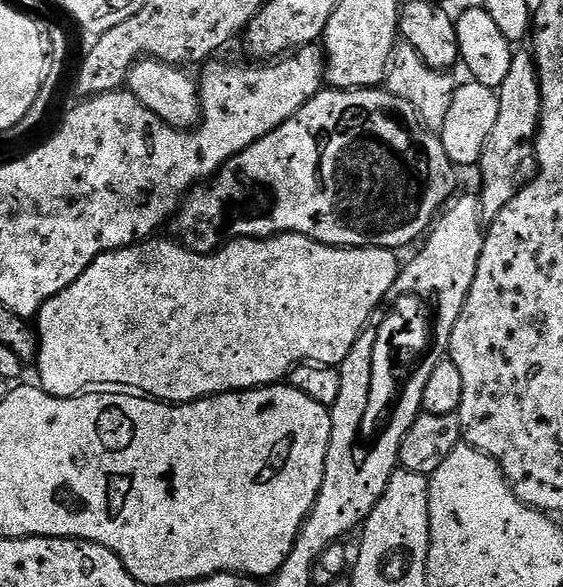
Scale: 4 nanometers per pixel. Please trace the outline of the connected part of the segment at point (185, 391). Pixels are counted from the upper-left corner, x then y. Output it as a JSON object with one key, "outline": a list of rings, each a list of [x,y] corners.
{"outline":[[[287,233],[284,235],[271,235],[268,239],[235,239],[227,242],[225,245],[218,248],[217,251],[210,252],[209,255],[201,255],[195,251],[190,251],[181,242],[173,243],[170,239],[158,239],[159,237],[151,237],[145,241],[139,241],[132,247],[121,247],[115,251],[104,253],[100,257],[96,257],[96,261],[88,269],[84,269],[84,273],[80,273],[80,277],[76,277],[76,281],[72,285],[68,285],[68,289],[64,289],[56,297],[49,299],[38,311],[36,316],[36,330],[38,333],[38,357],[36,360],[36,368],[38,367],[38,375],[42,390],[47,391],[49,395],[55,395],[61,399],[70,399],[74,395],[83,394],[87,389],[129,389],[134,393],[141,393],[143,396],[151,399],[160,399],[163,403],[191,403],[197,399],[206,399],[209,395],[223,395],[229,391],[252,391],[259,387],[273,387],[281,384],[283,380],[289,376],[293,367],[300,363],[317,363],[323,367],[337,367],[338,364],[344,361],[344,357],[348,357],[348,353],[352,349],[352,345],[356,345],[356,337],[360,337],[360,333],[364,329],[364,325],[368,321],[370,314],[379,310],[383,305],[382,298],[387,298],[390,295],[392,285],[396,281],[400,270],[400,262],[393,250],[384,247],[329,247],[323,243],[317,243],[315,239],[309,239],[303,235],[295,235]]]}

